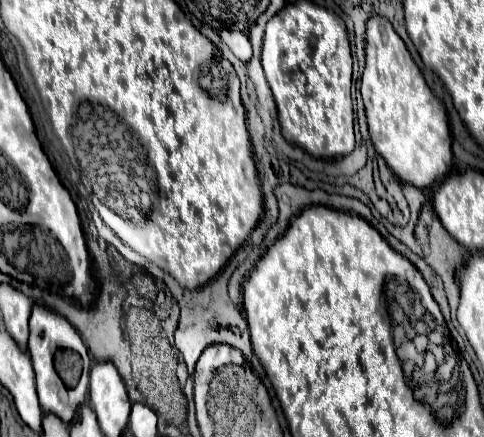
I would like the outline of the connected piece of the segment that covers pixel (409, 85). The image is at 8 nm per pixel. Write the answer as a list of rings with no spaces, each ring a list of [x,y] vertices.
[[[371,17],[367,21],[365,43],[367,63],[361,77],[361,95],[375,151],[403,183],[411,183],[419,189],[431,187],[449,171],[453,161],[445,107],[425,83],[419,67],[389,19]]]

